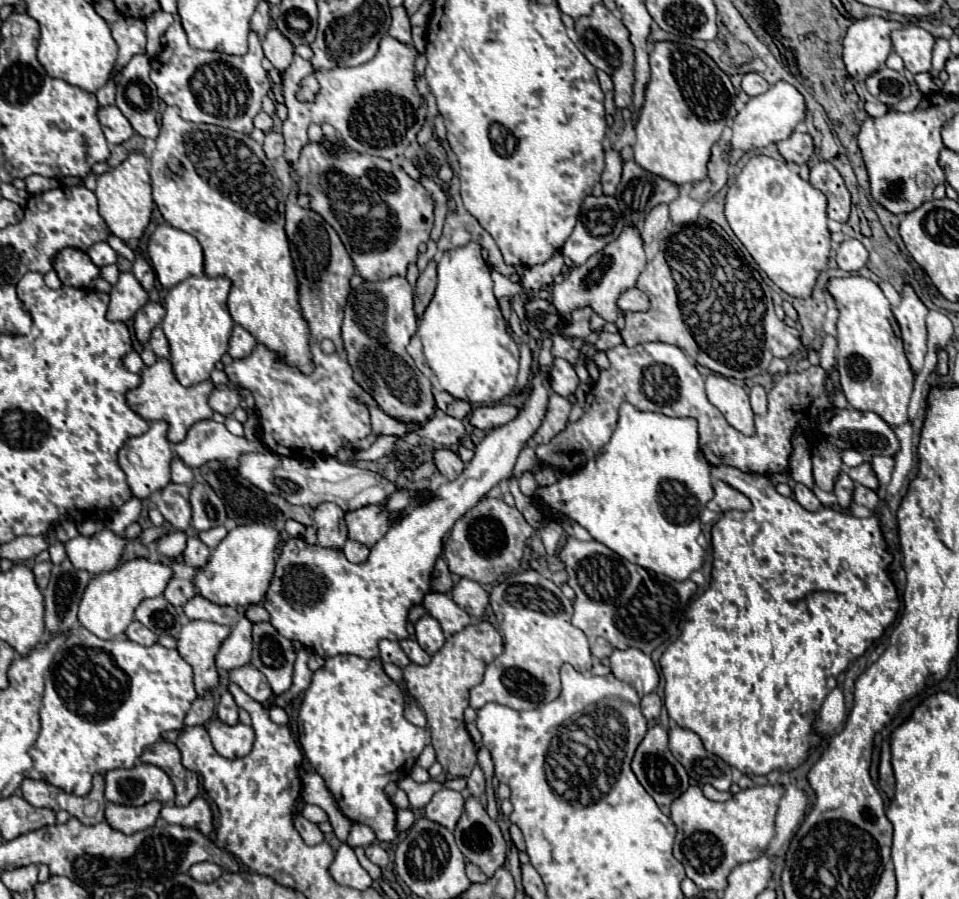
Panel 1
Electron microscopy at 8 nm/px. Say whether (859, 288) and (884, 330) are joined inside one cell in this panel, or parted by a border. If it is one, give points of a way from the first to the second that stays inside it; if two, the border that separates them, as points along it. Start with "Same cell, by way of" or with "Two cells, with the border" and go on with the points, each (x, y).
Same cell, by way of (871, 309)

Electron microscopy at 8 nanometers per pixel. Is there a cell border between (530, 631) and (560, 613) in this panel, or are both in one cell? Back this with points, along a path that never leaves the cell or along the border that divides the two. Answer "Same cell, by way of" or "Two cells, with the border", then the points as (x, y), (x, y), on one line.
Same cell, by way of (549, 629)

